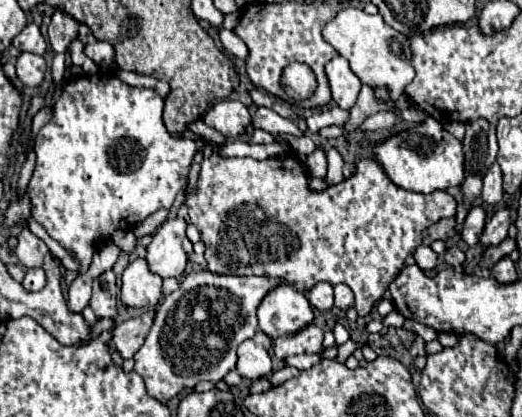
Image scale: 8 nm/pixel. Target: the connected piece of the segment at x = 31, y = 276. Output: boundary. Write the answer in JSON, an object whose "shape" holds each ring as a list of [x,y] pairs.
{"shape":[[[31,268],[31,270],[27,270],[27,276],[25,276],[22,284],[28,292],[37,292],[45,286],[45,282],[47,282],[45,270],[43,268]]]}

